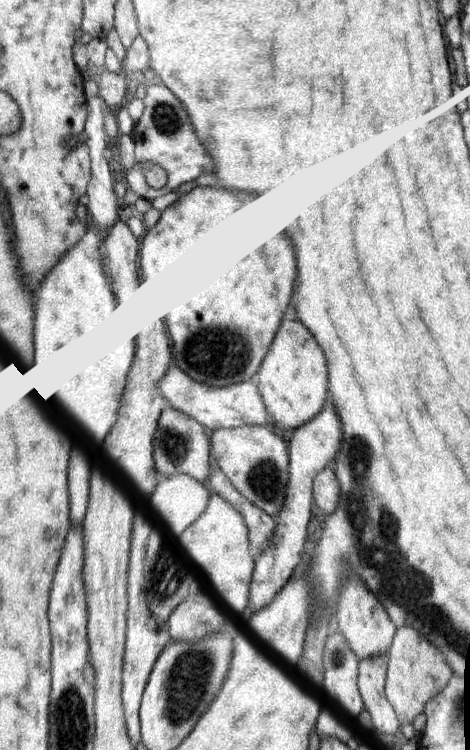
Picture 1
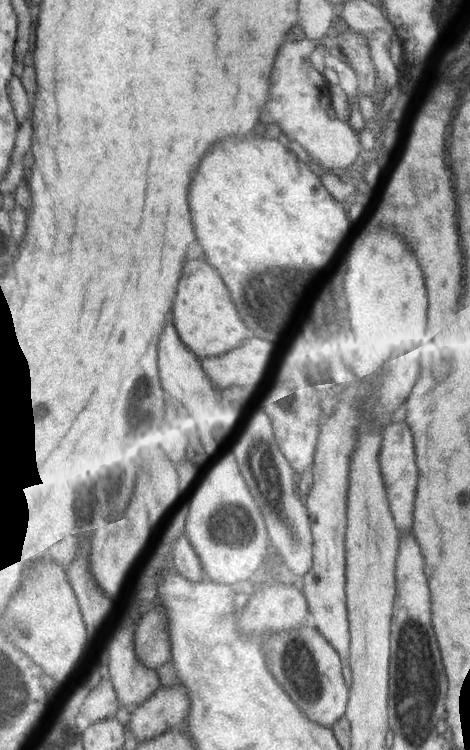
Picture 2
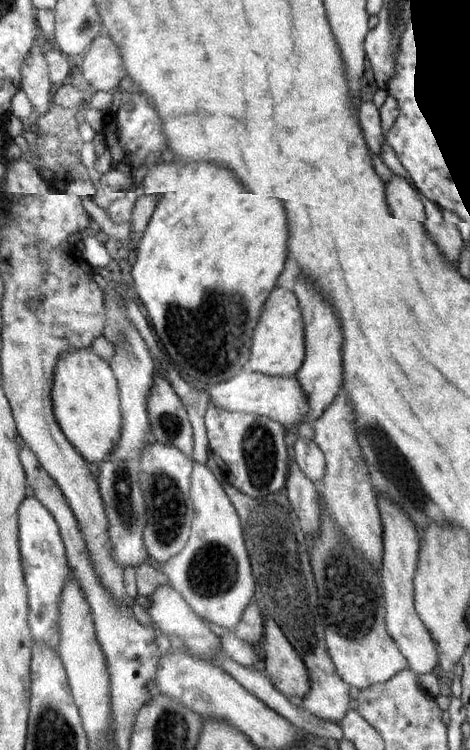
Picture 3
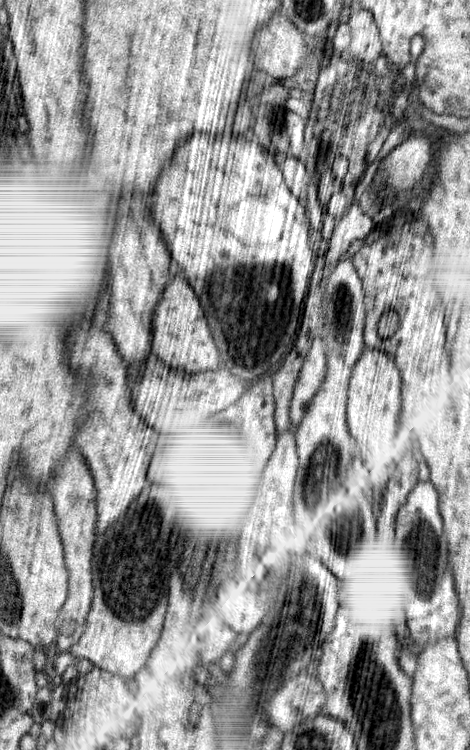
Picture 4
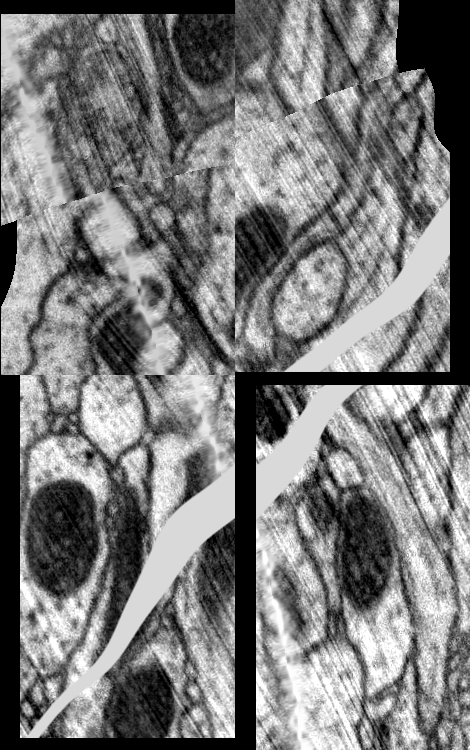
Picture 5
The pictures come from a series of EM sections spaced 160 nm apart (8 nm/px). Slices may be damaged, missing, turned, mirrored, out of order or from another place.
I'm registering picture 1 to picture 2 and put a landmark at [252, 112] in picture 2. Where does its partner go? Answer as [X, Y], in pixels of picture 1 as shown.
[225, 150]

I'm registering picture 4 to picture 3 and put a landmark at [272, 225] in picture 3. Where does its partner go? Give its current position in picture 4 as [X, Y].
[182, 216]

